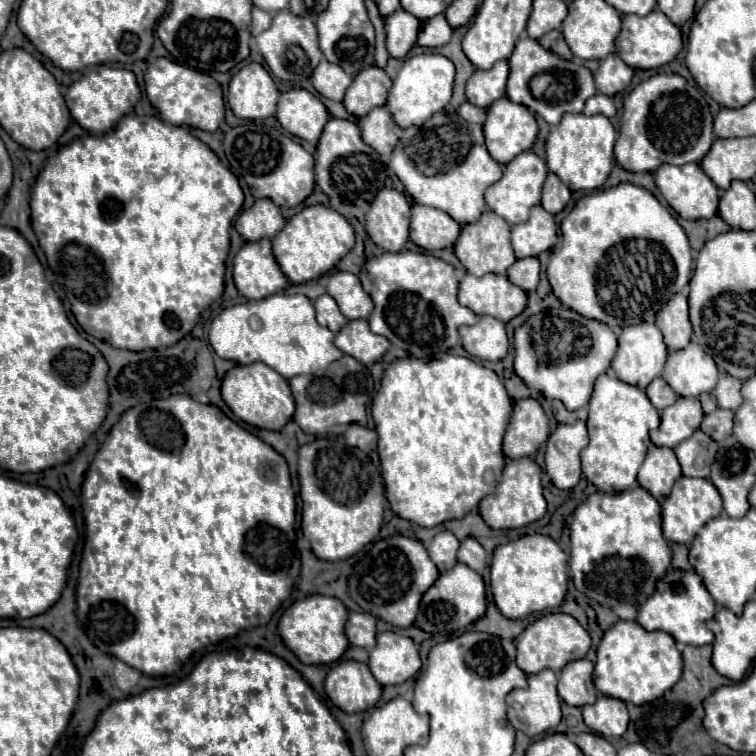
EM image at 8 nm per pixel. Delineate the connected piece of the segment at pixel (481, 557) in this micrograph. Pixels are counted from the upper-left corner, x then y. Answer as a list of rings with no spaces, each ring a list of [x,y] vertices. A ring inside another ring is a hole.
[[[465,539],[461,541],[461,549],[457,551],[457,561],[469,565],[477,573],[481,573],[489,565],[489,555],[483,549],[483,545],[477,539]]]

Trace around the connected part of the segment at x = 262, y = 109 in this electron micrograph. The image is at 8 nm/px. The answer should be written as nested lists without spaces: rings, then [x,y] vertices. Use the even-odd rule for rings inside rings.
[[[261,63],[241,67],[229,83],[229,105],[241,119],[267,119],[275,115],[279,89]]]

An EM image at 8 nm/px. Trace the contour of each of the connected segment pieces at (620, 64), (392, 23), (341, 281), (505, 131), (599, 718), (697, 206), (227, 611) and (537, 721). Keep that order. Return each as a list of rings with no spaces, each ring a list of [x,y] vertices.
[[[611,53],[599,61],[599,69],[595,73],[595,85],[603,95],[613,97],[631,83],[631,77],[633,69],[617,53]]]
[[[397,9],[393,15],[385,19],[385,35],[387,35],[387,51],[391,57],[405,57],[409,49],[417,43],[417,35],[421,29],[421,21],[407,13],[405,9]]]
[[[333,271],[325,279],[327,293],[341,305],[341,313],[345,313],[347,319],[367,319],[373,311],[371,297],[363,291],[361,281],[353,273],[345,271]]]
[[[501,97],[487,109],[483,131],[491,157],[505,165],[521,151],[531,149],[539,127],[535,115],[525,105]]]
[[[599,695],[593,705],[583,705],[581,711],[585,725],[603,737],[623,735],[627,731],[629,713],[625,703],[619,699]]]
[[[697,163],[689,165],[661,165],[655,171],[655,185],[661,191],[661,195],[667,199],[667,203],[683,217],[683,219],[711,219],[717,215],[719,205],[719,189],[715,183],[703,173],[703,169]]]
[[[171,395],[151,403],[141,403],[123,413],[113,425],[107,439],[95,453],[83,481],[83,515],[85,515],[85,547],[77,581],[77,617],[87,629],[87,637],[105,653],[119,657],[127,665],[145,675],[161,677],[177,673],[183,663],[199,649],[215,645],[241,629],[267,625],[273,611],[291,595],[299,575],[299,553],[295,547],[295,493],[285,459],[257,435],[239,427],[219,407],[205,405],[189,395]]]
[[[545,669],[541,673],[529,675],[527,681],[529,681],[527,689],[513,689],[507,695],[507,719],[517,731],[523,731],[525,735],[535,737],[535,735],[541,735],[547,729],[553,729],[559,725],[559,721],[561,721],[561,699],[559,699],[557,689],[555,689],[555,685],[557,685],[555,671]]]

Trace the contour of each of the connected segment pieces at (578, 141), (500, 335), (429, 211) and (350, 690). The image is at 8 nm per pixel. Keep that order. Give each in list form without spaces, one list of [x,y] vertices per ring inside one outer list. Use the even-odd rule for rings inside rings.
[[[565,113],[561,117],[561,123],[553,127],[551,133],[547,135],[547,141],[545,141],[547,167],[551,173],[561,177],[561,181],[565,181],[565,185],[569,185],[569,189],[573,191],[597,189],[605,183],[615,163],[613,159],[615,137],[617,137],[617,131],[605,115]]]
[[[479,317],[475,325],[467,325],[459,329],[461,341],[467,353],[479,357],[483,361],[499,361],[509,353],[509,337],[505,331],[505,323],[495,317]]]
[[[413,205],[411,209],[411,241],[423,249],[435,251],[443,247],[451,247],[459,237],[461,225],[447,215],[445,211]]]
[[[339,661],[325,677],[327,697],[345,713],[373,707],[381,697],[381,685],[371,669],[359,661]]]

